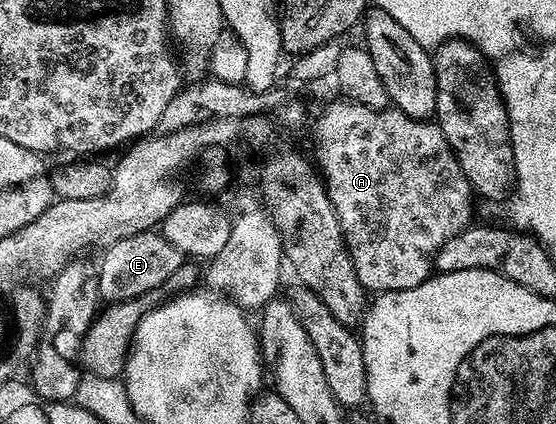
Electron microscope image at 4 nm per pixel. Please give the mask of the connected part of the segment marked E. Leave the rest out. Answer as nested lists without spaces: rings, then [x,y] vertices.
[[[160,231],[127,235],[127,239],[119,239],[102,253],[105,254],[99,260],[97,279],[100,300],[105,303],[130,301],[144,293],[156,294],[187,261],[179,247],[175,247],[175,243],[167,240]]]

